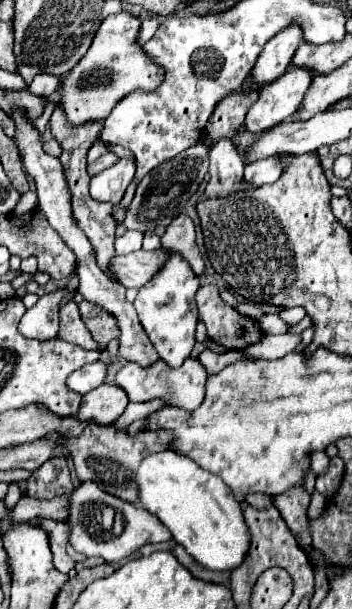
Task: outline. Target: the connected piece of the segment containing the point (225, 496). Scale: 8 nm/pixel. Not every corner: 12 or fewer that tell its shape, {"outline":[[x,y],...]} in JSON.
{"outline":[[176,451],[142,461],[140,505],[202,567],[246,559],[242,503]]}

